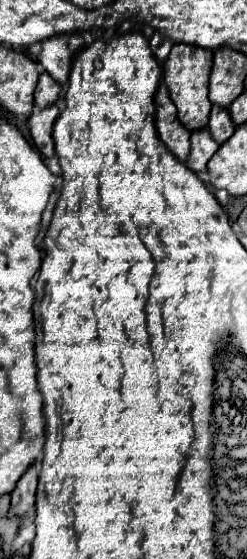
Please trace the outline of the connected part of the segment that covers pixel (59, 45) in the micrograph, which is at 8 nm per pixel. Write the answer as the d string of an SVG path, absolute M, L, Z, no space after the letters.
M57 35L53 39L43 41L39 63L57 83L65 85L71 73L71 63L73 63L73 53L69 49L69 37Z

